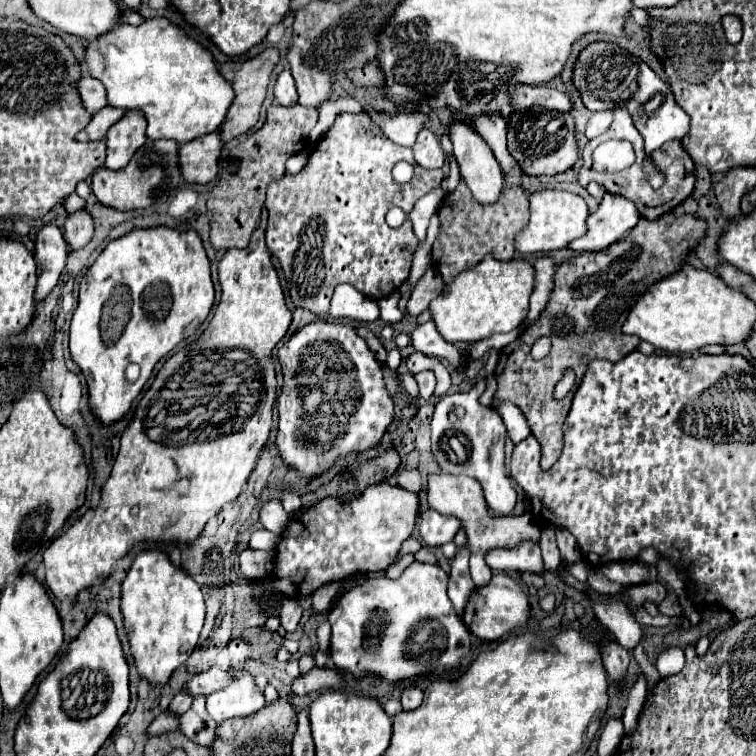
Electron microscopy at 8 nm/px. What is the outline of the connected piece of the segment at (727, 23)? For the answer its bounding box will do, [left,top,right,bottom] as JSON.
[721,15,743,45]

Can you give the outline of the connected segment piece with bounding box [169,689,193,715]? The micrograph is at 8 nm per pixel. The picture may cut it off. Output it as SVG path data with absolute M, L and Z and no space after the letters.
M183 689L173 701L171 701L171 705L169 705L169 709L173 711L173 713L177 713L177 715L181 715L181 713L185 713L189 707L191 707L191 703L193 703L193 697Z

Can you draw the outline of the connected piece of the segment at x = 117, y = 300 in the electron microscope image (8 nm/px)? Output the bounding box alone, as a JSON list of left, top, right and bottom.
[71,227,215,427]

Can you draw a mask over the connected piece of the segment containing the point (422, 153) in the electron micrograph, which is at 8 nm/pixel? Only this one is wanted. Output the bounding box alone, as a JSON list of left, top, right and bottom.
[413,129,445,169]

